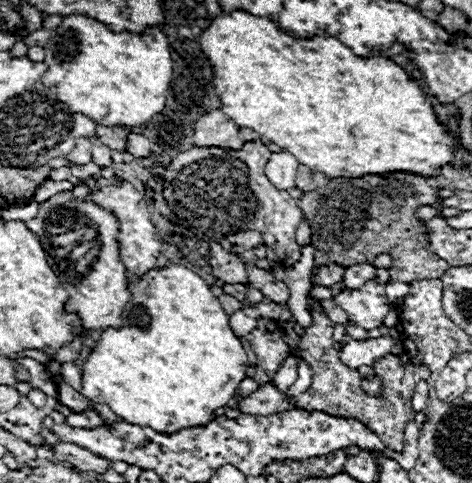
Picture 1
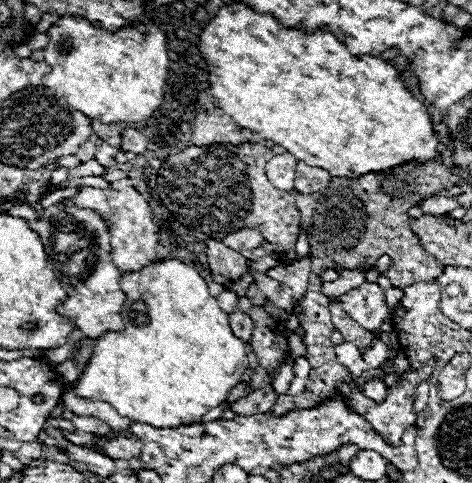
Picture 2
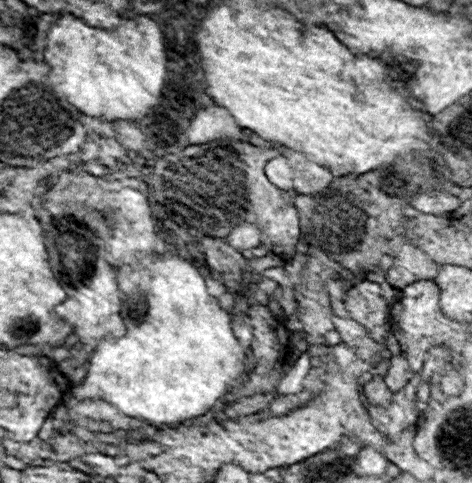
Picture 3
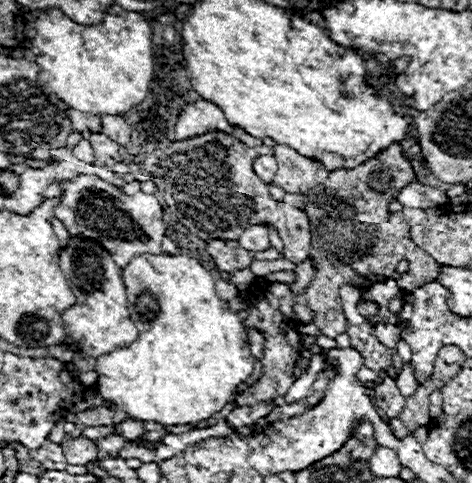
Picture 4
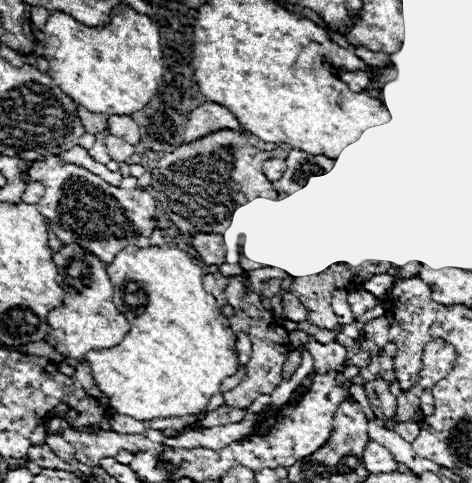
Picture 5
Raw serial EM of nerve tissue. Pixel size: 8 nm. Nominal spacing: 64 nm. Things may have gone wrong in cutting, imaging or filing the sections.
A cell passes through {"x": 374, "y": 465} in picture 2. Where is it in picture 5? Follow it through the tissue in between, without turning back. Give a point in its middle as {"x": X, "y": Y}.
{"x": 377, "y": 459}

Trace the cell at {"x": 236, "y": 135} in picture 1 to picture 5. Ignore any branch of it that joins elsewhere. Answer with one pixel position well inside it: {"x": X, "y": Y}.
{"x": 207, "y": 119}

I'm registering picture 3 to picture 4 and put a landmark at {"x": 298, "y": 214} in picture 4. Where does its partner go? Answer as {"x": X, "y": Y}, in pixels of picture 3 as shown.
{"x": 287, "y": 210}

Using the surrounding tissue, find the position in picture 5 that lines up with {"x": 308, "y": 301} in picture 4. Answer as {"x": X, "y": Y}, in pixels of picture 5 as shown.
{"x": 297, "y": 297}

